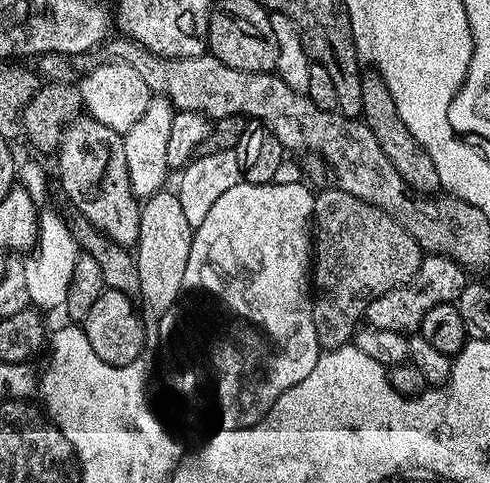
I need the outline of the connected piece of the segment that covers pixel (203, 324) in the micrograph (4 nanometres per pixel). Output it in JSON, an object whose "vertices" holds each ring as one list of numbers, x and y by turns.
{"vertices":[[238,182,234,189,226,189,218,201,206,213,206,221,194,228,190,245,189,261,186,262,185,279,182,281,183,294,170,315,172,323,172,387,176,395,192,410,192,415,208,429,217,431,241,431,244,427,252,427,260,422,269,409,302,377,310,377,310,369,322,354,318,341,318,333,314,329,312,316,312,299,310,298,310,268,314,263,314,228,312,226,312,210,314,209,313,192,308,192,300,183,246,183]]}

